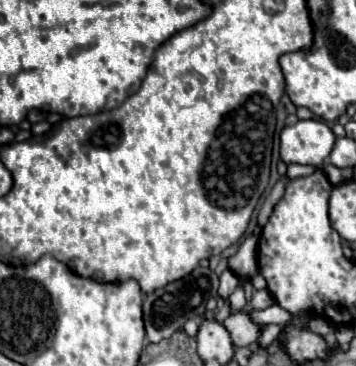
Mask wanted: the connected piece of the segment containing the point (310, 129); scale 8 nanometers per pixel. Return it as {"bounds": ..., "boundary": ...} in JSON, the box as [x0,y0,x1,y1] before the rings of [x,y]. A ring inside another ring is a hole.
{"bounds":[280,119,336,165],"boundary":[[[320,119],[298,121],[284,127],[280,135],[280,157],[284,163],[322,165],[334,147],[336,135]]]}

